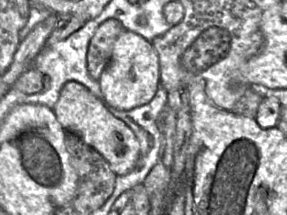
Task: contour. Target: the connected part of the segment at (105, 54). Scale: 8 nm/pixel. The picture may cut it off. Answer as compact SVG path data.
M108 19L95 31L87 51L87 70L92 79L99 79L111 58L116 38L124 30L120 21Z

